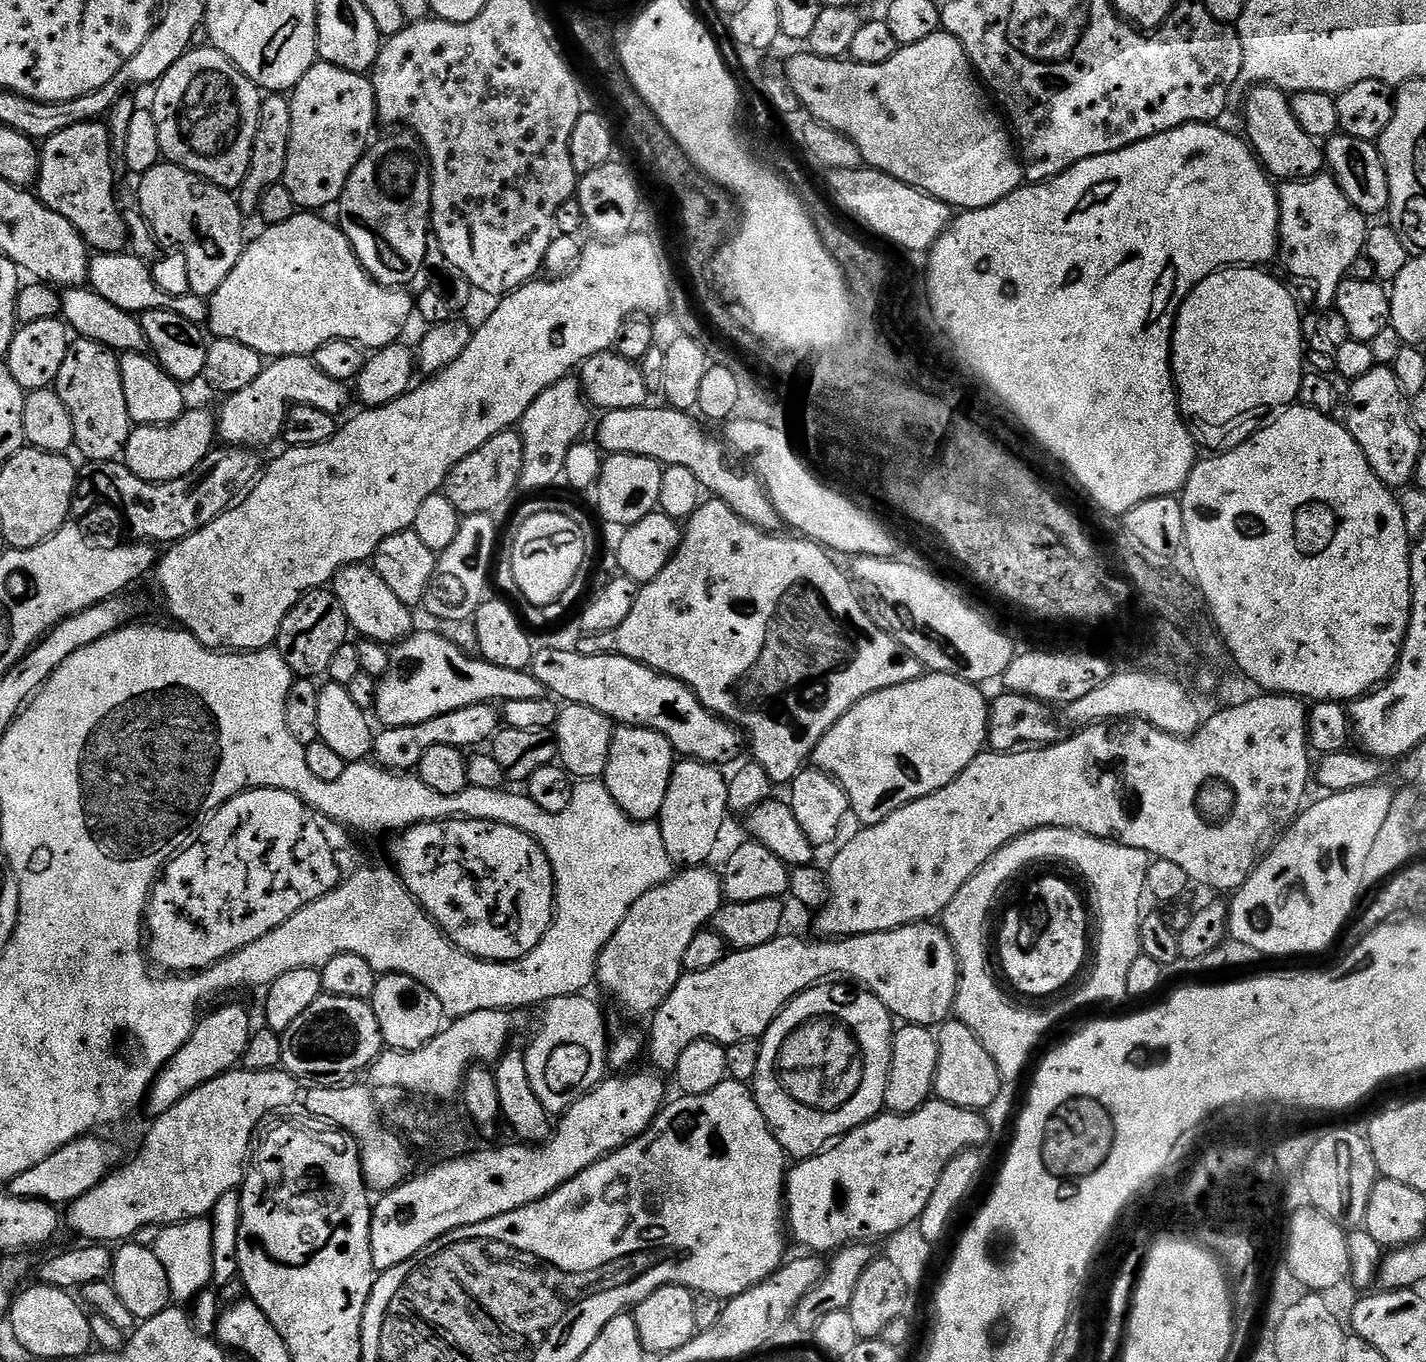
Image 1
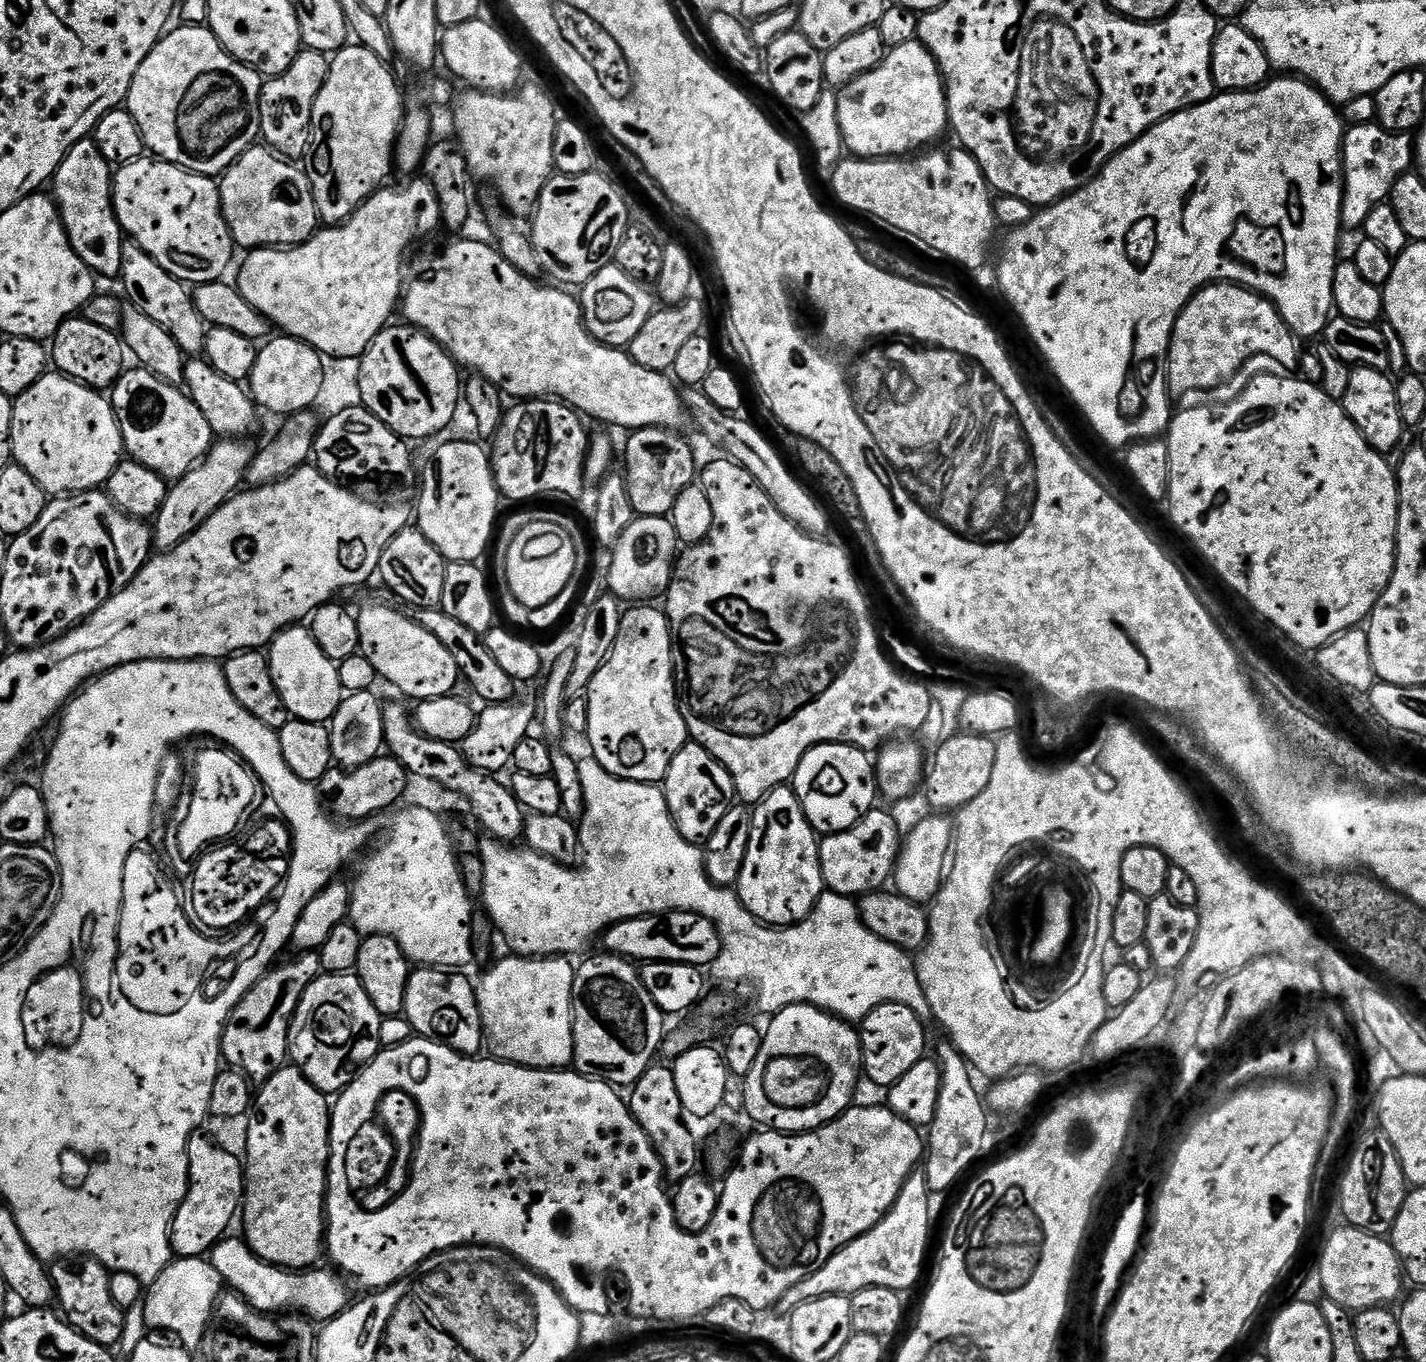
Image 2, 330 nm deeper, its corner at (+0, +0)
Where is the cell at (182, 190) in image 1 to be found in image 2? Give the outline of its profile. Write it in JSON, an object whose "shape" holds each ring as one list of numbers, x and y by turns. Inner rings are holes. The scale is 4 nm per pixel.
{"shape":[[141,158,115,169,112,206,116,209,116,217,125,237,142,246,142,250,146,250,146,254,150,254,150,258,162,266,162,270,184,281,185,285,209,284,227,277,234,245,228,223,222,214,220,185,213,177,188,172,159,158]]}

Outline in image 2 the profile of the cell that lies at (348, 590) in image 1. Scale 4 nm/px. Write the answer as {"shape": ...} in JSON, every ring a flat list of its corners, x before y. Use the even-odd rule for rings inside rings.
{"shape":[[372,604,358,612,356,621,360,639,359,655,370,658,377,677,383,683,385,680,393,684,401,692,401,697,412,702,450,696,454,682,461,677,454,657,415,618,403,616,384,604]]}

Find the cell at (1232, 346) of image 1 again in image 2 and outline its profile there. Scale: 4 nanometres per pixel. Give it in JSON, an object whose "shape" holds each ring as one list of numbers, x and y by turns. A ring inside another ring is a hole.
{"shape":[[1217,282,1201,288,1192,297,1182,314,1176,319,1172,331,1172,341,1168,347,1168,391,1173,397,1180,396,1183,392,1204,392,1207,388,1216,388,1224,384,1247,360,1255,356,1265,356,1276,364,1281,364,1281,369,1292,370,1299,362,1300,356,1296,353,1297,337,1286,326,1280,316,1280,311,1272,301,1265,296,1259,296,1248,288,1241,288,1239,284]]}

